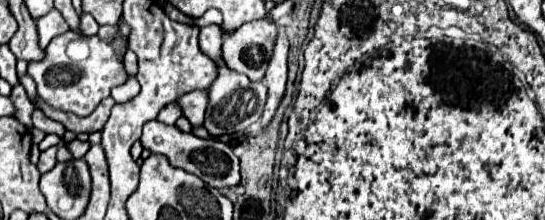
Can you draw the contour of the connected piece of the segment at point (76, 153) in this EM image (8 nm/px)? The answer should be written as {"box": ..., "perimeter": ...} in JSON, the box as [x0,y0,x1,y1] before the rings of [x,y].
{"box":[64,140,90,158],"perimeter":[[[72,140],[72,142],[64,142],[64,146],[70,150],[70,154],[74,158],[84,158],[84,154],[88,152],[90,144],[88,142],[80,142],[80,140]]]}

